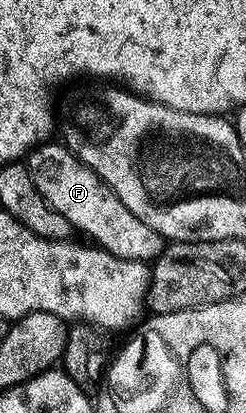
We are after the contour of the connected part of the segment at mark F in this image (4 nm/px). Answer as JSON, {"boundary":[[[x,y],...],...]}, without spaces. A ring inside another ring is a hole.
{"boundary":[[[41,143],[28,154],[26,168],[30,179],[34,179],[34,187],[46,199],[46,203],[58,215],[66,215],[73,230],[85,233],[89,242],[95,243],[110,255],[130,259],[131,261],[155,262],[166,248],[165,238],[160,236],[154,227],[146,227],[118,195],[95,173],[89,165],[85,165],[67,144],[52,145]]]}

